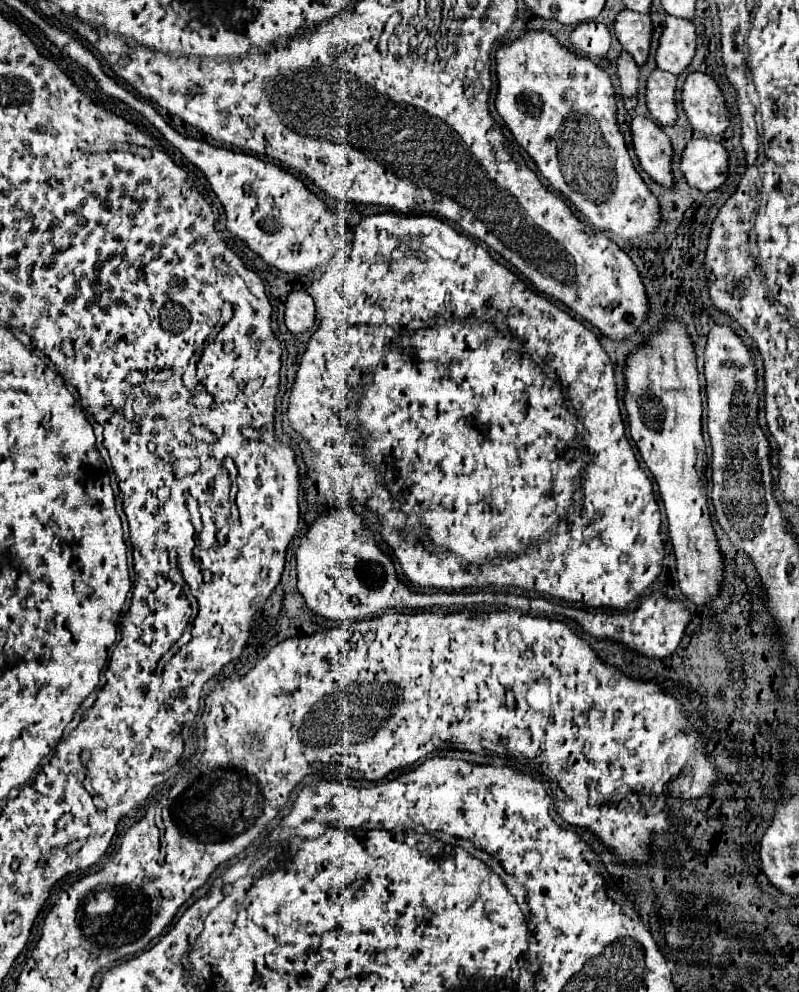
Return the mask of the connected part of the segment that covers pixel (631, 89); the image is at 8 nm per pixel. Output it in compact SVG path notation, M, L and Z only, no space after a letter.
M622 50L618 60L616 60L616 74L620 80L620 90L622 96L626 98L626 108L634 108L636 104L636 86L638 86L638 76L640 76L640 68L638 64L632 60L632 56Z

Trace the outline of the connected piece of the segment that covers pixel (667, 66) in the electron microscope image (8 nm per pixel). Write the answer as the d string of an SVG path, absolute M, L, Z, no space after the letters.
M666 14L666 20L662 24L662 36L656 48L658 68L668 70L672 74L680 74L694 58L694 50L696 50L694 24L690 20Z

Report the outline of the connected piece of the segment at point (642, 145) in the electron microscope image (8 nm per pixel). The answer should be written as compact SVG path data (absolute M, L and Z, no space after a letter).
M632 116L630 120L632 144L638 156L638 162L646 174L650 174L658 184L670 186L672 184L672 144L662 128L646 118L646 116Z

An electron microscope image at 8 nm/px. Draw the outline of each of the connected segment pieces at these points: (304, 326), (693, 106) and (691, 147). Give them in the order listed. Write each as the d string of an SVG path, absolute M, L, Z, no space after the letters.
M294 290L286 298L286 326L292 334L300 334L312 328L314 324L314 302L308 292Z
M690 72L682 86L682 108L694 130L712 136L728 126L724 96L716 82L702 72Z
M708 138L690 140L682 152L680 172L692 188L710 192L726 180L728 154L720 142Z

